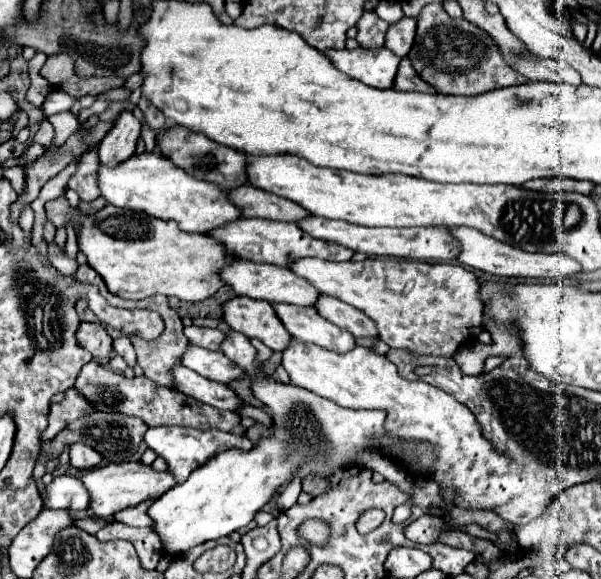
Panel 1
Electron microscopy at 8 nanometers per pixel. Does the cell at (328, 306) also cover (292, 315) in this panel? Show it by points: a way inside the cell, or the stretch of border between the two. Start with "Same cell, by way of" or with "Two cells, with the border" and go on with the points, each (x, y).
Two cells, with the border (314, 307), (320, 316), (329, 320), (338, 328), (347, 330), (355, 337)

